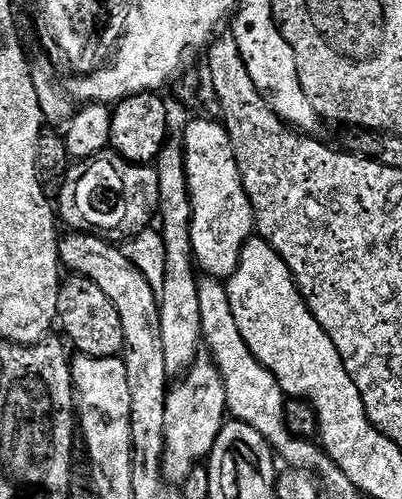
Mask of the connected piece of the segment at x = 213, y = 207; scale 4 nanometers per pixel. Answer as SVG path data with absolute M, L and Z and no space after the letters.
M193 119L185 126L181 140L192 203L189 230L194 262L206 278L228 279L238 267L242 248L255 231L253 208L242 187L230 137L218 120Z

